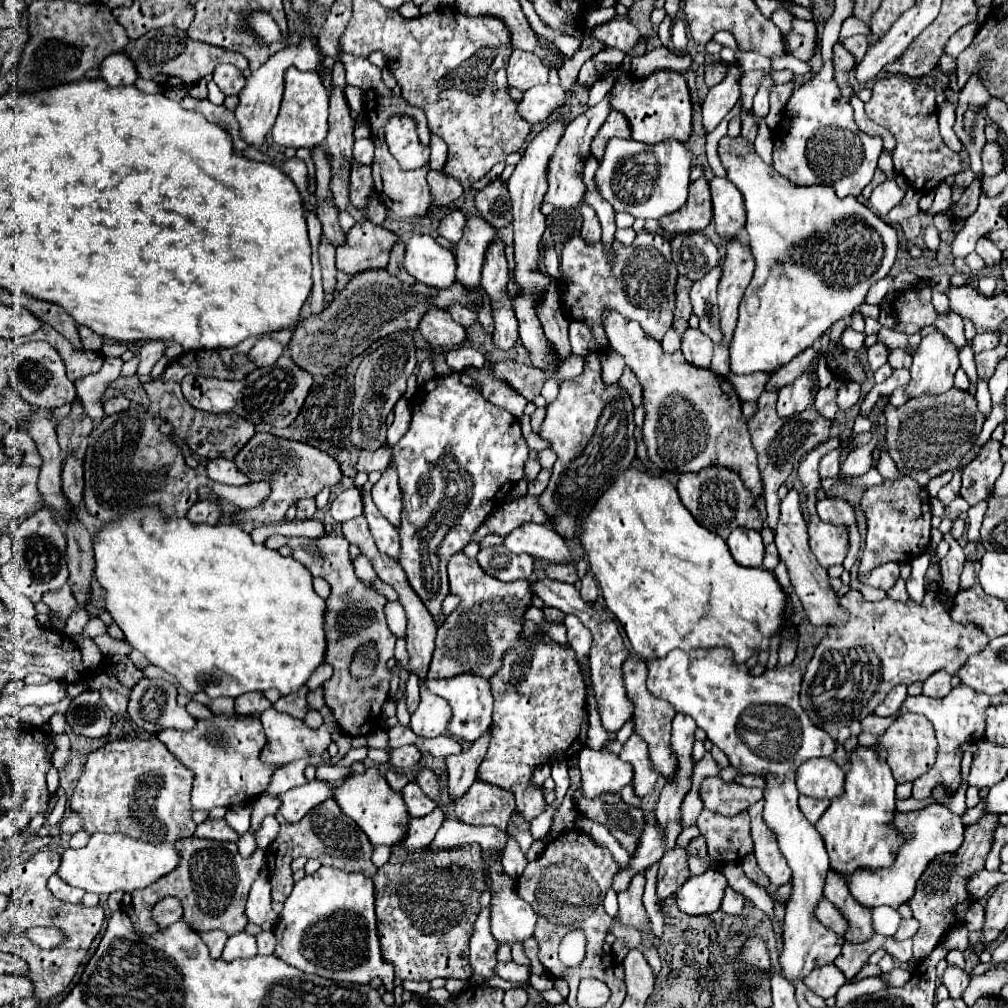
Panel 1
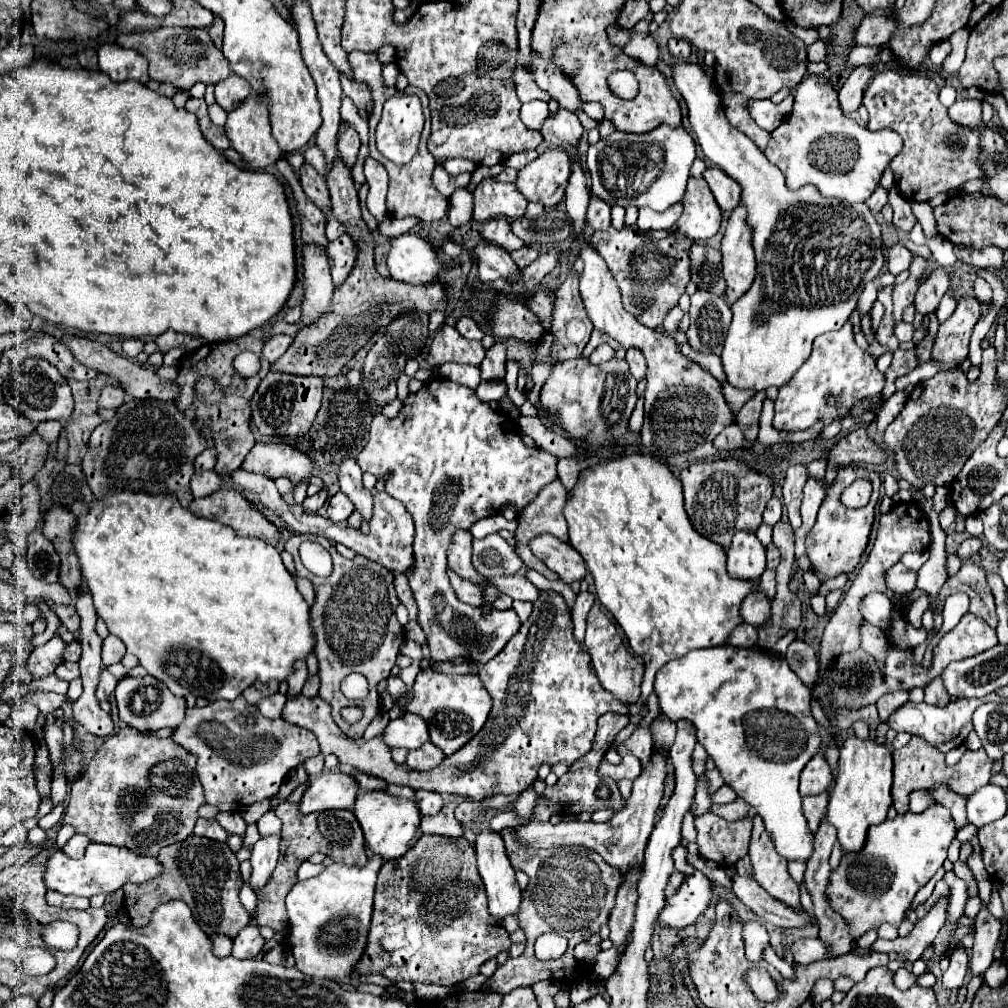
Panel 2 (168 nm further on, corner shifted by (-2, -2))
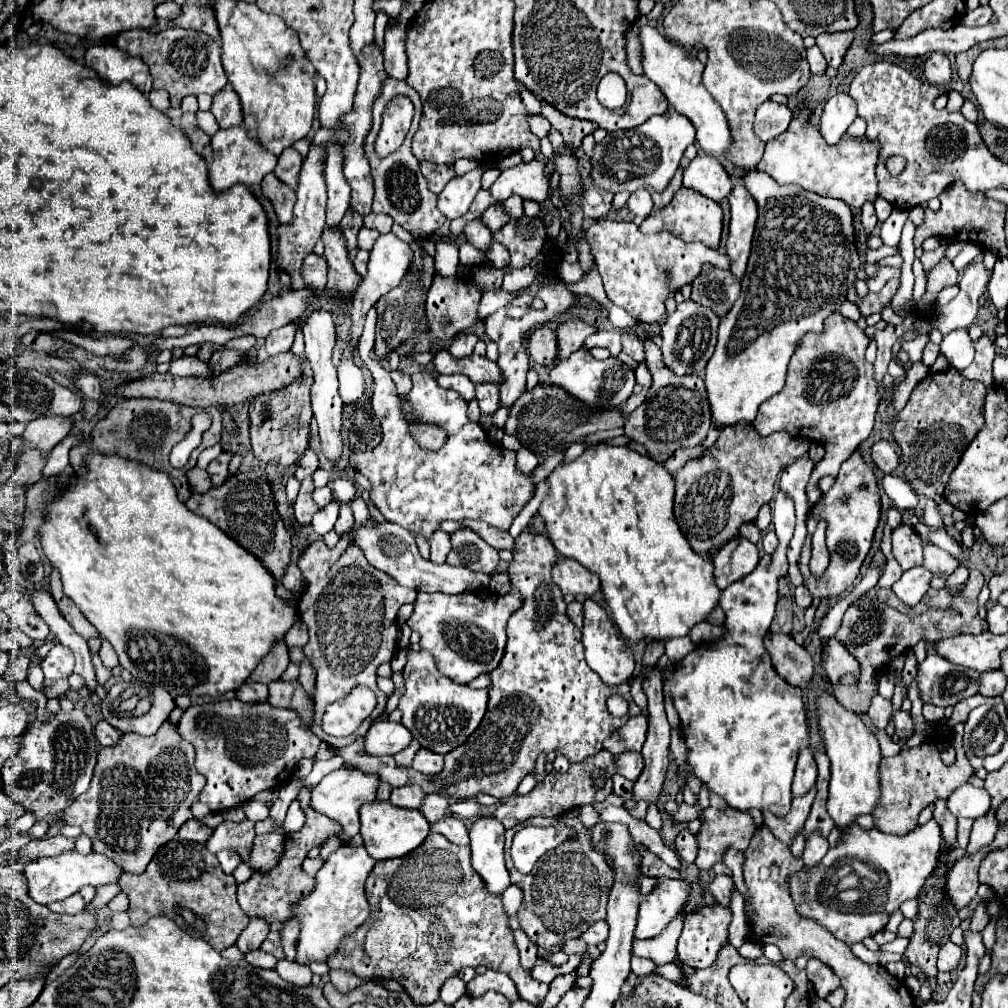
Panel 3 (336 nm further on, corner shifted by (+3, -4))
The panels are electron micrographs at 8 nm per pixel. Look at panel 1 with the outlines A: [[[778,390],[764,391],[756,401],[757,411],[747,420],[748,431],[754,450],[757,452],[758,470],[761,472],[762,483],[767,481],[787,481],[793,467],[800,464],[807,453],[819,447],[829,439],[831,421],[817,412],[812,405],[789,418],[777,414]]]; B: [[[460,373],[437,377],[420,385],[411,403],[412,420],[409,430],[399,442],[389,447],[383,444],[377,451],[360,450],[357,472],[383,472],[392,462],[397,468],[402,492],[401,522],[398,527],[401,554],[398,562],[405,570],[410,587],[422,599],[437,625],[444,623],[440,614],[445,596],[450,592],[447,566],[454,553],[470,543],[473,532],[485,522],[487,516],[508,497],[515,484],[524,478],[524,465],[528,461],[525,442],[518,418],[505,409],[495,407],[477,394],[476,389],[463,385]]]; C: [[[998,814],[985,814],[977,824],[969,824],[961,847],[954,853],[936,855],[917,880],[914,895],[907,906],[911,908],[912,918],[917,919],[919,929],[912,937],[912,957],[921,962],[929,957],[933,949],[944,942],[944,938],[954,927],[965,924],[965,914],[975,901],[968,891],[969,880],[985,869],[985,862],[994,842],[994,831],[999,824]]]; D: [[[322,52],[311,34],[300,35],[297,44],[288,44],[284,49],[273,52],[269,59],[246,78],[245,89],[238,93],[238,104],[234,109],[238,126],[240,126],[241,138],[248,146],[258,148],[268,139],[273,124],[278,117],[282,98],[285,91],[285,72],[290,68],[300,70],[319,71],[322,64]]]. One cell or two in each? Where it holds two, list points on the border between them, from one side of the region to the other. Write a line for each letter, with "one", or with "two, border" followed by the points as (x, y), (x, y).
A: one
B: one
C: one
D: one

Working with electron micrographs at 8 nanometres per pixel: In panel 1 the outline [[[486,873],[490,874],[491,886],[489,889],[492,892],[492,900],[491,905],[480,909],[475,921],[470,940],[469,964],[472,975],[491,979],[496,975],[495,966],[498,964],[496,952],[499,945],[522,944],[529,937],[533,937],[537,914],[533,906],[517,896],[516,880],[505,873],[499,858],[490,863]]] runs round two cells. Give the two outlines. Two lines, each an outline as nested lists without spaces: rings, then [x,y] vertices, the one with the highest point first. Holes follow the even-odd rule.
[[[499,858],[490,863],[486,873],[490,874],[491,886],[489,889],[492,892],[490,901],[491,934],[499,945],[522,944],[529,937],[533,937],[535,932],[537,914],[533,910],[533,906],[517,896],[516,880],[505,873]]]
[[[490,905],[480,909],[474,924],[474,931],[470,940],[469,964],[472,975],[485,979],[495,977],[495,966],[498,961],[496,952],[499,944],[491,934]]]

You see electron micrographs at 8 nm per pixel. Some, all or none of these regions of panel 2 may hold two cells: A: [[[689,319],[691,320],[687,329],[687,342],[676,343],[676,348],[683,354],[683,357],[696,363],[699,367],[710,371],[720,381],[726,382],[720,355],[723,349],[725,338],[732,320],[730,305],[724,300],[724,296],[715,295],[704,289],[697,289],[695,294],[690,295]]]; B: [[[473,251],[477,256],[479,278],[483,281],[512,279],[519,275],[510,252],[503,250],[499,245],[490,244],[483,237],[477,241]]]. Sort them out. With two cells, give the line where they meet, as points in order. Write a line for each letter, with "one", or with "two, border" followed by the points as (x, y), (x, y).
A: two, border (686, 343), (695, 350), (714, 352), (719, 355)
B: one

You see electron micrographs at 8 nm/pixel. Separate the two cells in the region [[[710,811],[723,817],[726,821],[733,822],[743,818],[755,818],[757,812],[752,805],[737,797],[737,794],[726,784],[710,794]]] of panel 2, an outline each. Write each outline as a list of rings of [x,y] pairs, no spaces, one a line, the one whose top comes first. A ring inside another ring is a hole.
[[[726,784],[722,785],[719,789],[714,790],[714,793],[710,794],[711,802],[710,806],[723,805],[726,803],[731,803],[738,799],[737,794],[730,789]]]
[[[738,798],[736,801],[723,805],[710,806],[710,811],[723,817],[726,821],[733,822],[743,818],[755,818],[757,812],[752,805],[748,805],[746,801]]]

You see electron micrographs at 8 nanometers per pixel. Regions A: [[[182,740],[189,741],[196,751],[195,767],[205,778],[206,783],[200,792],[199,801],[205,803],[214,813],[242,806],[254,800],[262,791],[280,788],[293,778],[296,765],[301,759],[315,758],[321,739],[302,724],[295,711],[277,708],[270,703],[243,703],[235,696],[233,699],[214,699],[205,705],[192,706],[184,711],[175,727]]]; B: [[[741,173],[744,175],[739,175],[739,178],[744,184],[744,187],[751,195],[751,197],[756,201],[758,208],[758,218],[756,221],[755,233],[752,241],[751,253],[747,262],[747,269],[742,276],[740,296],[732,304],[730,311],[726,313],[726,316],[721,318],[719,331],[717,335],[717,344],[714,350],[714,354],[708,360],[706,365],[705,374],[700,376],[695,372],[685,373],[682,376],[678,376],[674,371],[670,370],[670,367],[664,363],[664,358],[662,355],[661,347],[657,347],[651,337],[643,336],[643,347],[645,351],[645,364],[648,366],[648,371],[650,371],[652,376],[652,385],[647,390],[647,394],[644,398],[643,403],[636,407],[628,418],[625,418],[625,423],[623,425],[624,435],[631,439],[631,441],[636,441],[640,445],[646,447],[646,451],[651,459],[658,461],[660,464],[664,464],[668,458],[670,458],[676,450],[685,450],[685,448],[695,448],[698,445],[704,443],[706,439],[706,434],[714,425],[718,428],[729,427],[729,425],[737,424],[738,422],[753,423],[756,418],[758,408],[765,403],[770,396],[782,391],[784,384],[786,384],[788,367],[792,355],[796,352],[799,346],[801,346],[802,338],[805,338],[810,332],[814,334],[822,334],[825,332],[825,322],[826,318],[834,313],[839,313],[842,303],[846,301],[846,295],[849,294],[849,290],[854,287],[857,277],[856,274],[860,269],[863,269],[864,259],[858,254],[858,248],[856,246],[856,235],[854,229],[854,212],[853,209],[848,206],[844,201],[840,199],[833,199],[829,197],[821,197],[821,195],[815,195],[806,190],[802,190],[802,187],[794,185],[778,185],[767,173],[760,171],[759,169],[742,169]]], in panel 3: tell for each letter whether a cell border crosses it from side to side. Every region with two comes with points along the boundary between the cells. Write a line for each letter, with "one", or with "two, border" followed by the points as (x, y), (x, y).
A: one
B: two, border (703, 376), (703, 383), (711, 411), (710, 415), (714, 424)

